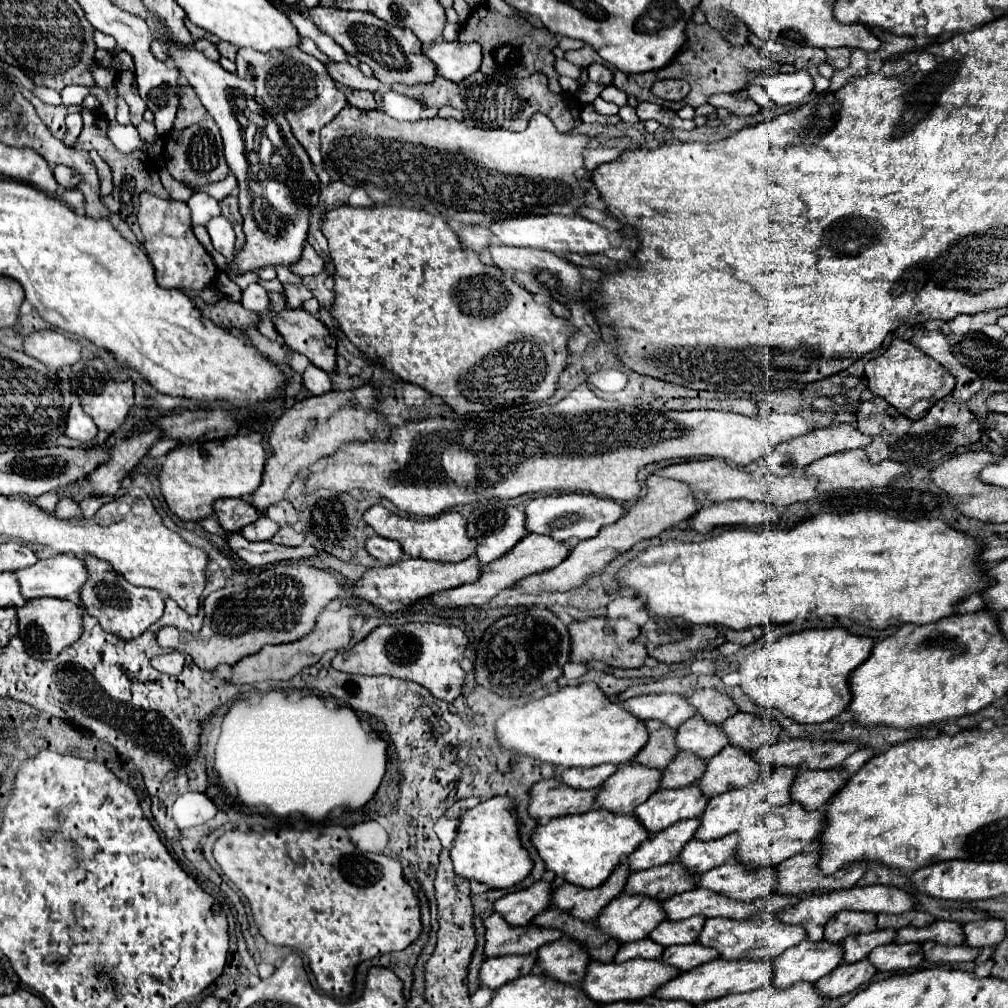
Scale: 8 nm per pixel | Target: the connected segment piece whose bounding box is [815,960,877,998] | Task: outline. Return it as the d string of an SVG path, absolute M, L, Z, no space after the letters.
M861 960L853 964L839 964L833 972L819 978L815 986L823 996L837 998L869 982L875 974L877 974L877 968L869 960Z

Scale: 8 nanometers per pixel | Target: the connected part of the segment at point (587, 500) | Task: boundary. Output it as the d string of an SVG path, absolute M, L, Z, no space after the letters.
M567 492L567 494L551 494L551 496L537 496L523 502L525 510L525 528L527 532L551 536L553 540L565 542L565 540L587 540L597 536L599 528L605 524L613 524L619 520L619 516L625 512L625 506L599 498L589 492Z

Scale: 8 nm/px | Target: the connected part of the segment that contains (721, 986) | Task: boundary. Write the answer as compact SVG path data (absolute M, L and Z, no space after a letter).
M717 958L713 962L701 964L689 972L683 972L681 976L677 976L675 980L667 982L663 988L659 988L659 992L655 994L657 998L679 998L679 1000L687 1000L687 1002L707 1002L713 998L721 998L725 994L735 994L735 992L751 992L757 988L763 988L767 984L771 984L775 978L773 974L773 960L725 960L725 958Z

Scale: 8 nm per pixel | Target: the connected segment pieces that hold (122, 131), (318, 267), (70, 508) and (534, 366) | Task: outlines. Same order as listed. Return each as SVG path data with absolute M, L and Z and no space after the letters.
M117 120L107 122L107 136L109 140L121 150L121 152L133 152L133 150L143 150L149 152L151 144L141 140L137 128L133 126L121 126Z
M305 244L301 258L289 268L299 276L311 276L311 274L319 274L323 270L323 260L317 256L317 252L311 248L311 244Z
M63 498L57 506L57 512L55 512L57 518L77 518L81 516L81 508L79 508L79 502L73 502L73 500L67 500Z
M339 206L329 212L325 212L321 220L321 230L329 242L331 262L335 266L335 302L331 306L331 316L337 320L341 332L351 340L351 344L363 352L367 358L375 362L375 356L379 364L393 374L397 374L403 382L411 382L421 386L433 396L441 396L447 406L451 406L457 414L467 412L483 412L493 410L497 406L511 406L511 404L523 404L523 402L539 402L547 400L557 390L557 380L561 370L567 366L567 326L563 318L557 318L547 304L537 304L533 296L517 286L511 278L507 278L497 266L485 266L479 260L479 254L473 250L463 248L461 240L457 240L457 234L449 228L449 224L441 216L433 216L425 210L405 208L405 206L369 206L369 208L353 208L353 206Z

